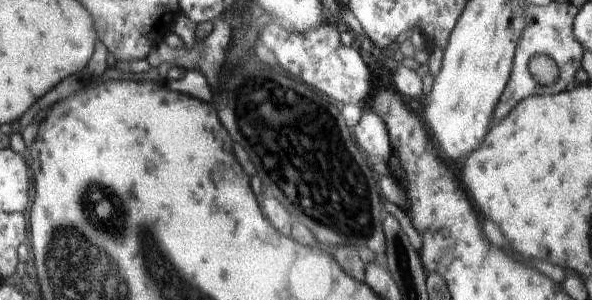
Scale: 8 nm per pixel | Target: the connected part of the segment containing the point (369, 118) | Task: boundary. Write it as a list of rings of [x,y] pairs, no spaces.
[[[374,111],[364,112],[352,133],[356,144],[368,157],[376,157],[379,162],[389,161],[393,151],[390,135],[384,121]]]

